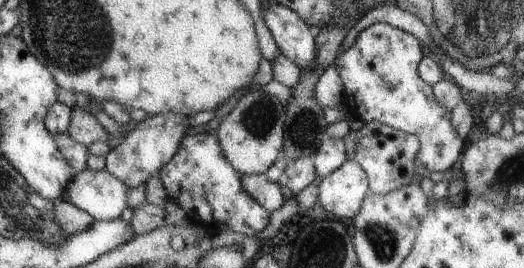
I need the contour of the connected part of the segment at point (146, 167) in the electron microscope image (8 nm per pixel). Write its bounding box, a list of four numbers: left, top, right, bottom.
[105,111,190,188]

